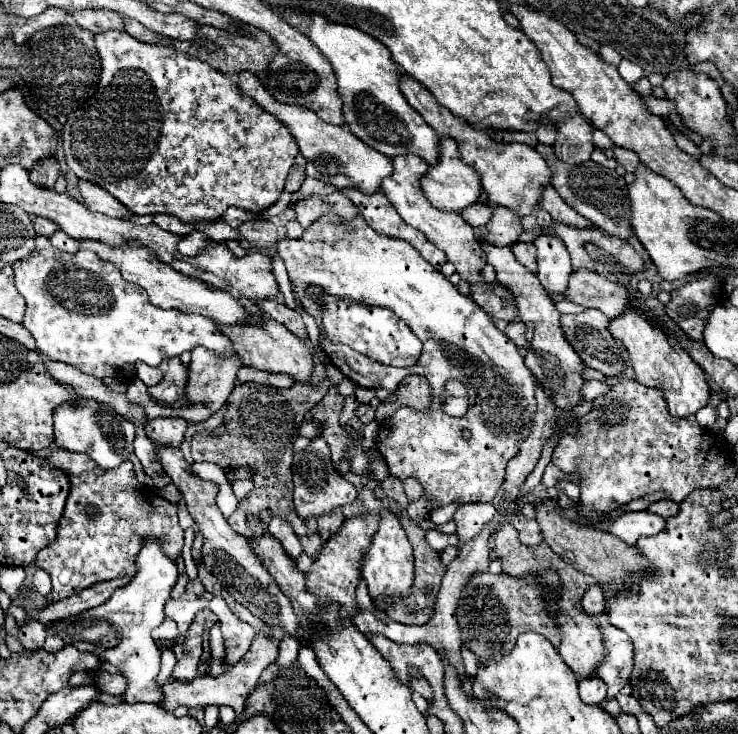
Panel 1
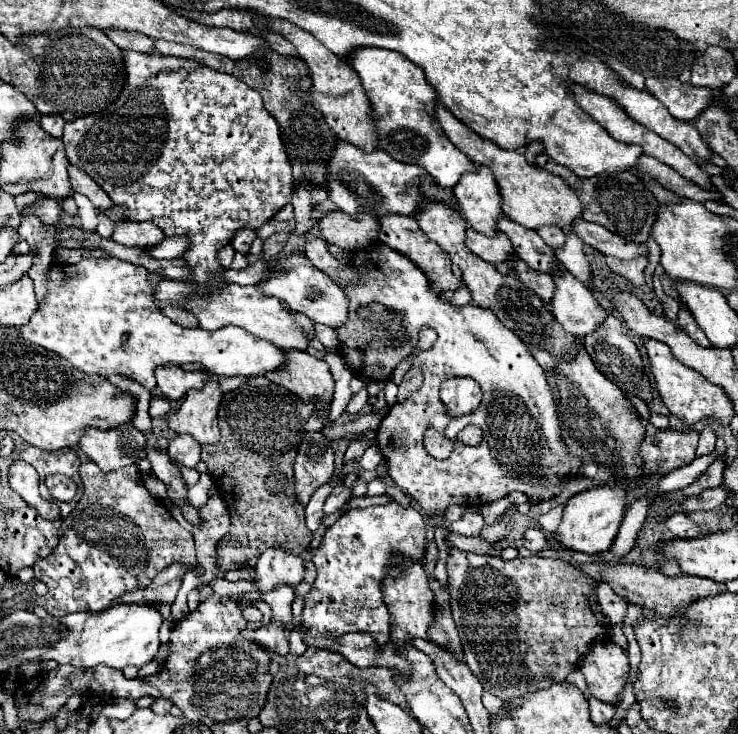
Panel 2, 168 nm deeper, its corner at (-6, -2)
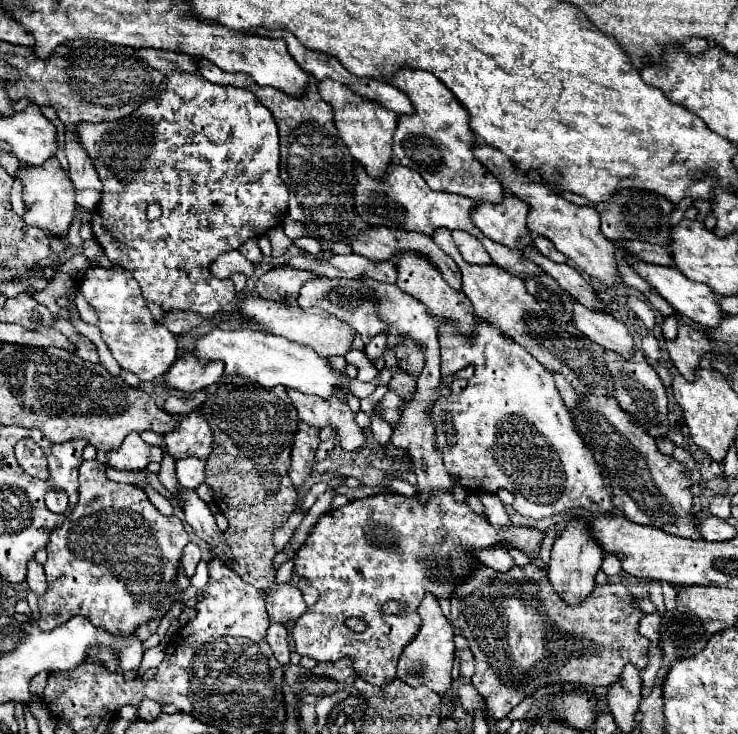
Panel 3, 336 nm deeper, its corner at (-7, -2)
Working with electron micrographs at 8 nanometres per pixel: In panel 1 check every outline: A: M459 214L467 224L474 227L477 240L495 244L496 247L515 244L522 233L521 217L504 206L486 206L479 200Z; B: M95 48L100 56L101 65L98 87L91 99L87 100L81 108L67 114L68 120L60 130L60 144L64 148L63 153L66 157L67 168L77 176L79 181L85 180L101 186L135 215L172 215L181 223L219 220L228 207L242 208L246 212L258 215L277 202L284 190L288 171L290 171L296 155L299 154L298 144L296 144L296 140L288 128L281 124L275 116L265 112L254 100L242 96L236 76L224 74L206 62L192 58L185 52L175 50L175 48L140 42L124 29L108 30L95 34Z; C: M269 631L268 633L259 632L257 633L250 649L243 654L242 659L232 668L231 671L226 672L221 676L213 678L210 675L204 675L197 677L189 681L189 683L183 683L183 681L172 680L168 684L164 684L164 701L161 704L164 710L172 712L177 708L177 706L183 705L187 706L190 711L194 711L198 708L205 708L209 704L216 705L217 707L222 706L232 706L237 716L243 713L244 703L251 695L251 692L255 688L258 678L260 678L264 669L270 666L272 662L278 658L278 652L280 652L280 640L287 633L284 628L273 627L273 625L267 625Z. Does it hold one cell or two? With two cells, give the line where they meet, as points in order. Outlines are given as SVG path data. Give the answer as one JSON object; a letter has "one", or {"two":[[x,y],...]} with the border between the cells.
{"A":{"two":[[493,207],[487,222],[482,227],[474,228]]},"B":"one","C":"one"}

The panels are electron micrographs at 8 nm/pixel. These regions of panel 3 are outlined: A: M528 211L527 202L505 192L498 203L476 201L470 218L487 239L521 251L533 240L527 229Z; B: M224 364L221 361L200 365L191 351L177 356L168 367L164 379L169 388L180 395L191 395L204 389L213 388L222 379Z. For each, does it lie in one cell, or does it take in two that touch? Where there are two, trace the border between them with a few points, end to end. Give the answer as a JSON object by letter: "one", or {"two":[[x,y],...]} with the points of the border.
{"A":"one","B":"one"}

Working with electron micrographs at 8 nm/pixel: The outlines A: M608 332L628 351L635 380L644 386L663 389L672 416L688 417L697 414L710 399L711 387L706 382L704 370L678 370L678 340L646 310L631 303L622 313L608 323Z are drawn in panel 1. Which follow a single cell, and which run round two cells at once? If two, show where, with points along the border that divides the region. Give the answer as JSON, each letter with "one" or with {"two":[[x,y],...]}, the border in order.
{"A":"one"}

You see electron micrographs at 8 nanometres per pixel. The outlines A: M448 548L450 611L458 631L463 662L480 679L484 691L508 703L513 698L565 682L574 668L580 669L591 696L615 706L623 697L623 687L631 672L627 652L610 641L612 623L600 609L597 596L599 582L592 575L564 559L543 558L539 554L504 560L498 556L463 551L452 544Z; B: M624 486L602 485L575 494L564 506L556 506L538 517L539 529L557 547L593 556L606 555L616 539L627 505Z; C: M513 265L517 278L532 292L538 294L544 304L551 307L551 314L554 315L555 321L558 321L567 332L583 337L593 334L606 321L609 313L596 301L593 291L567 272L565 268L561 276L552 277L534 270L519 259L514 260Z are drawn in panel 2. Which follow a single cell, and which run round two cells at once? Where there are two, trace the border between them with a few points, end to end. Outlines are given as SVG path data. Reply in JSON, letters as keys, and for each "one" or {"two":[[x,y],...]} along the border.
{"A":{"two":[[611,642],[596,642],[581,658],[579,667]]},"B":{"two":[[564,506],[560,521],[551,539]]},"C":{"two":[[554,277],[554,293],[550,302],[551,306]]}}

